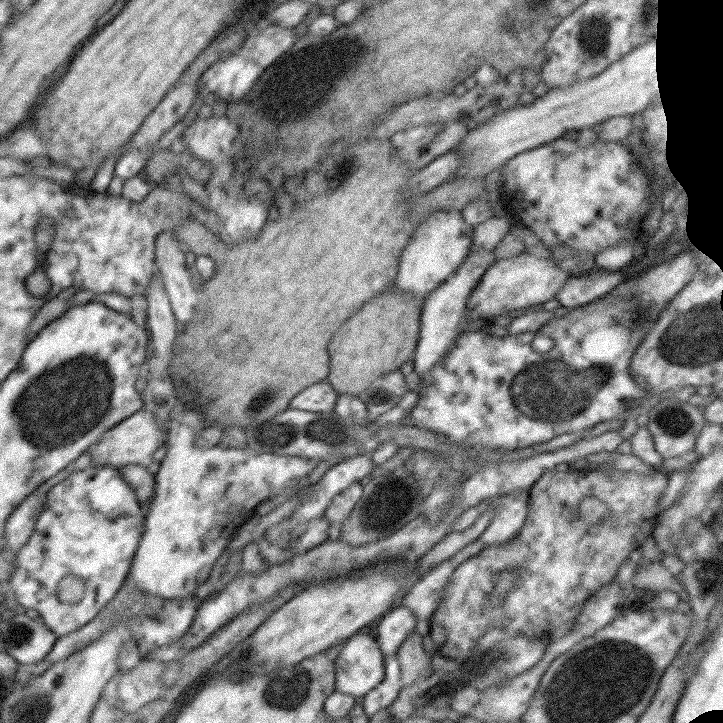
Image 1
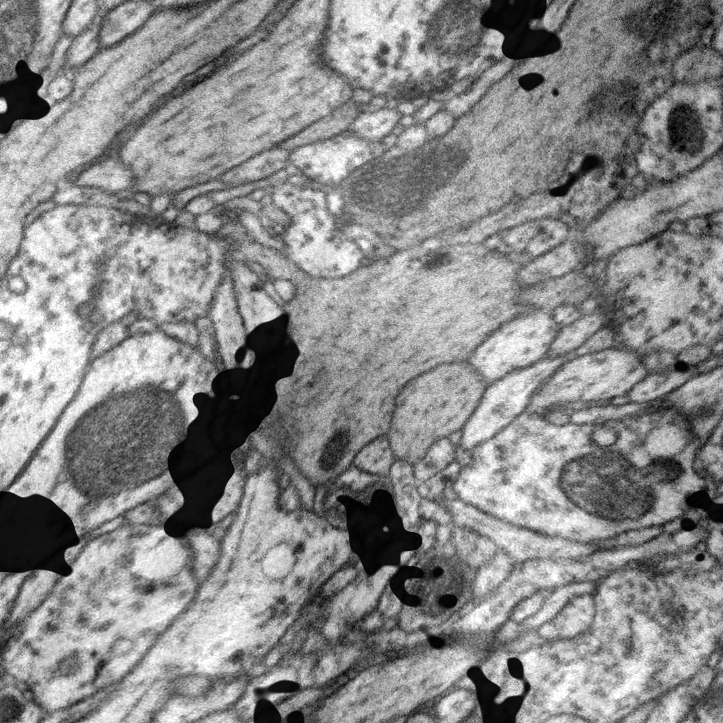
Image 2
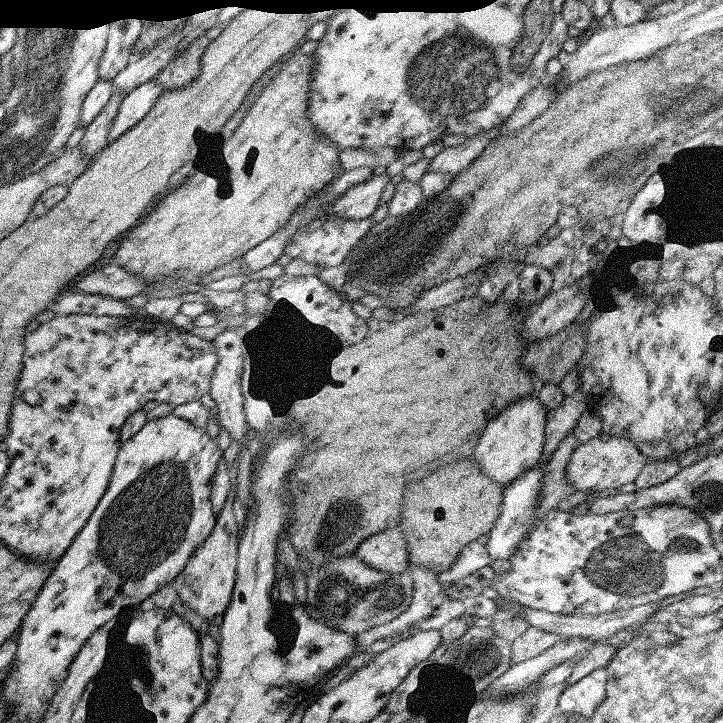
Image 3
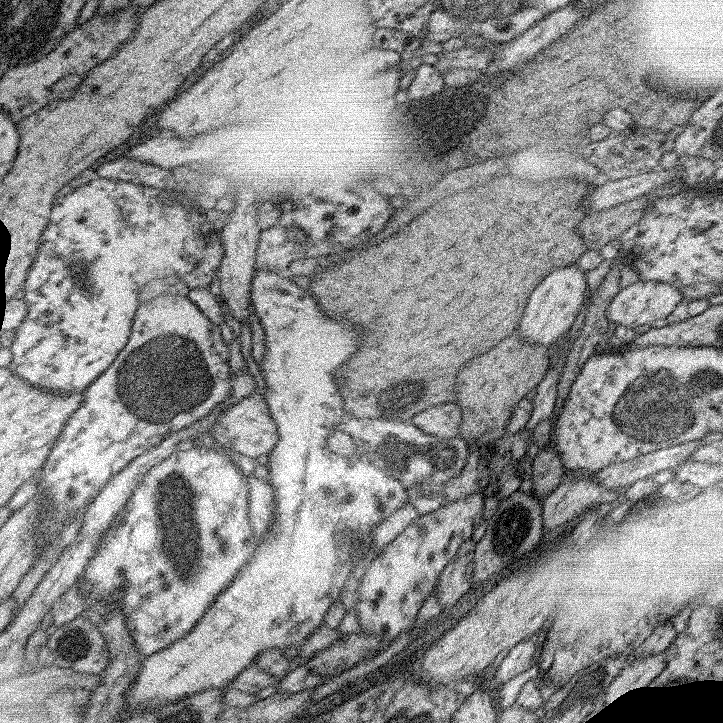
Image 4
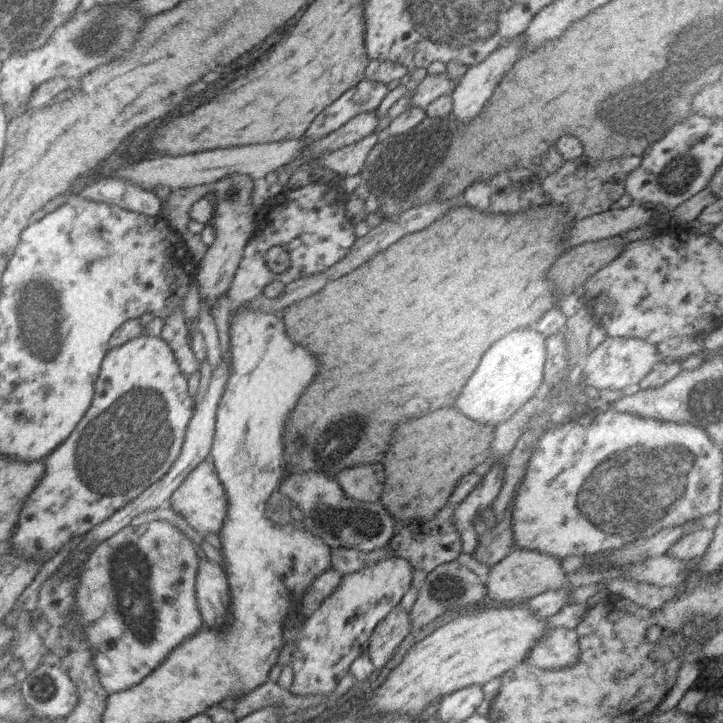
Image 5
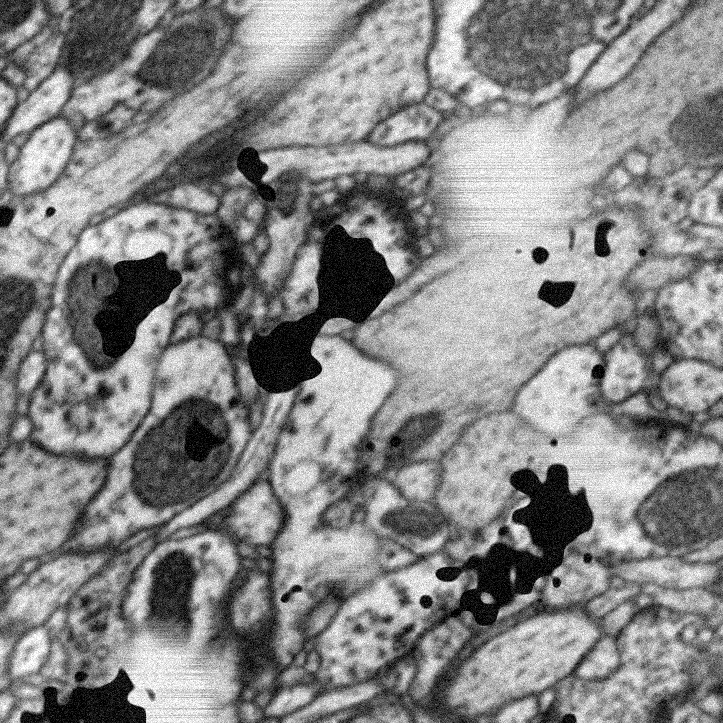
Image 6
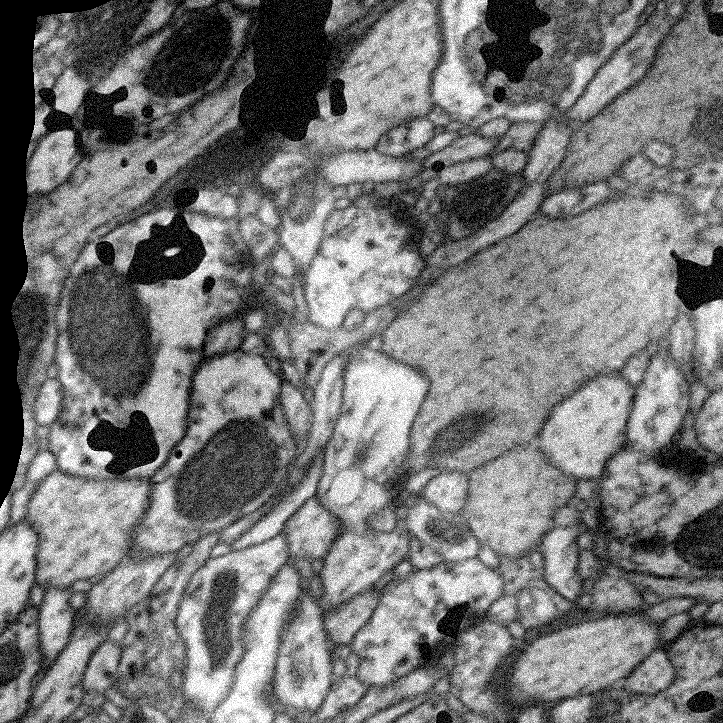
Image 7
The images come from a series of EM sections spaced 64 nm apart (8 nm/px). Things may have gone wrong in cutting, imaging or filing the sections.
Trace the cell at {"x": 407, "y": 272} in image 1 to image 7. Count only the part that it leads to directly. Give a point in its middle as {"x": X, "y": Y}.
{"x": 575, "y": 445}

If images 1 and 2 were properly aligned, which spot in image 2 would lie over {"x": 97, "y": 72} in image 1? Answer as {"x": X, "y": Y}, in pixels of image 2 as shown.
{"x": 181, "y": 122}

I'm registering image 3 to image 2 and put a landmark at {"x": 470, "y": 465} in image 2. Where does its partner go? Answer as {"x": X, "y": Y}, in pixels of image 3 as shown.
{"x": 502, "y": 565}

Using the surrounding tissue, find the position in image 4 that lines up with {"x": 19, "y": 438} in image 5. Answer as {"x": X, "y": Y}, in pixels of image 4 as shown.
{"x": 64, "y": 366}

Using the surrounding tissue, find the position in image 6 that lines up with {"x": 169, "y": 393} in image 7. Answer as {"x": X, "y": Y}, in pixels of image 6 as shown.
{"x": 139, "y": 369}

